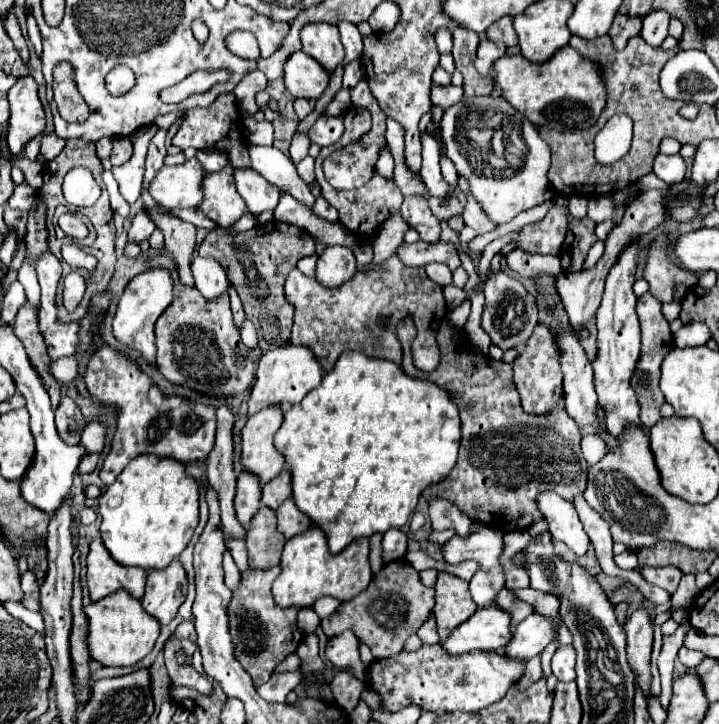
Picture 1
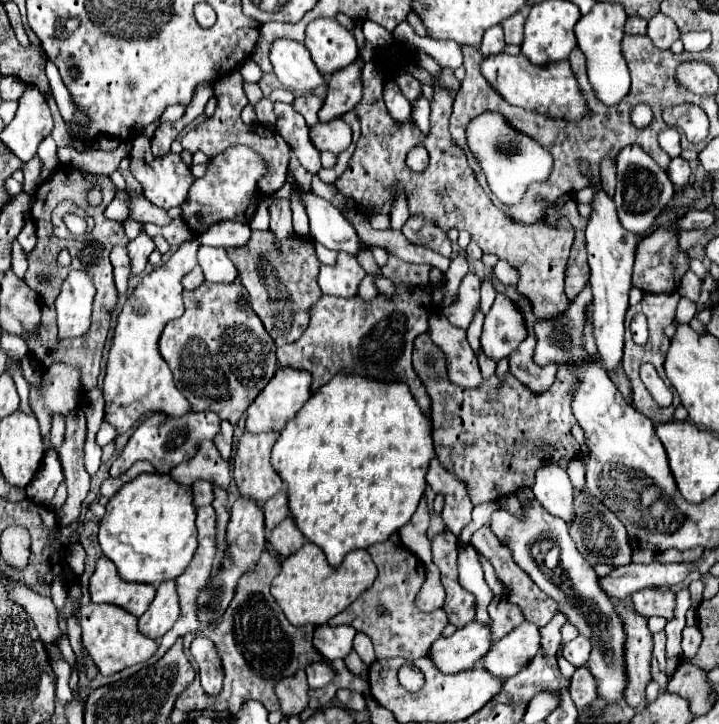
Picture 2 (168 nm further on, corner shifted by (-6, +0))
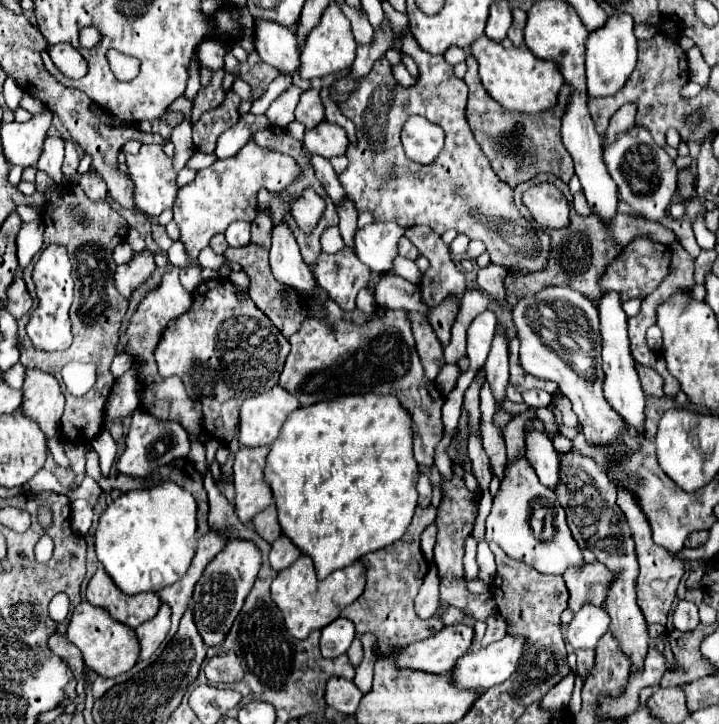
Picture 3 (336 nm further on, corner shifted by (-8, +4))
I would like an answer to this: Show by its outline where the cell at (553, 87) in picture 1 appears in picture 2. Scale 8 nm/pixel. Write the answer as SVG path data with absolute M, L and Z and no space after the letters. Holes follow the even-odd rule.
M499 53L483 59L481 73L503 95L507 103L523 107L527 111L543 113L545 117L563 119L571 123L583 121L585 115L589 113L589 105L581 93L581 87L577 85L577 77L571 71L569 61L559 61L559 63L549 63L539 67L529 63L529 59L523 53L519 55Z

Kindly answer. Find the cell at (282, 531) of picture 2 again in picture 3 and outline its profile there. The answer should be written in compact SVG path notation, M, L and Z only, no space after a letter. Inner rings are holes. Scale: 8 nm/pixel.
M279 537L275 543L273 543L273 549L271 549L271 555L269 555L269 563L271 563L271 569L273 571L283 571L287 569L295 559L299 559L299 549L295 549L295 545L291 545L291 541L287 541L287 537Z

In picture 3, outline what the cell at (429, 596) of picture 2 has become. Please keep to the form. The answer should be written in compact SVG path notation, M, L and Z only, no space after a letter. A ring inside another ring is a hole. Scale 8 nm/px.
M431 567L415 599L415 611L419 613L419 617L429 619L433 617L437 607L439 607L439 577L437 577L437 569Z

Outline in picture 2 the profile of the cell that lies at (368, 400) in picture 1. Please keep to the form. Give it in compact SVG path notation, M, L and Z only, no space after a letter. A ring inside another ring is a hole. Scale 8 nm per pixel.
M339 371L325 387L317 389L311 395L311 399L297 413L297 417L293 417L293 421L289 421L289 425L285 425L285 429L279 433L279 439L277 439L277 443L273 447L273 453L271 453L271 463L277 469L277 473L281 475L281 479L287 483L289 509L295 517L295 523L297 523L299 531L305 533L305 537L309 541L313 541L315 545L319 545L325 551L325 557L327 557L329 565L337 567L349 551L367 549L373 543L387 541L391 533L399 531L403 525L407 525L411 521L411 515L415 513L419 501L423 499L423 491L427 487L425 475L427 475L427 469L431 465L431 459L435 459L435 457L437 457L437 453L435 453L435 445L433 445L431 419L421 411L413 393L409 391L409 387L403 381L377 381L377 379L359 377L359 375L353 375L353 373L347 373L347 371Z

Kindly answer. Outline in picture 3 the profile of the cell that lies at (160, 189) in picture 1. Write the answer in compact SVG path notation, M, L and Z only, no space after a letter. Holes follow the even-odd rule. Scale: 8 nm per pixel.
M141 145L141 151L137 155L127 155L127 173L133 181L133 203L137 211L155 219L163 209L173 205L177 195L177 173L173 171L171 159L163 153L161 145Z

